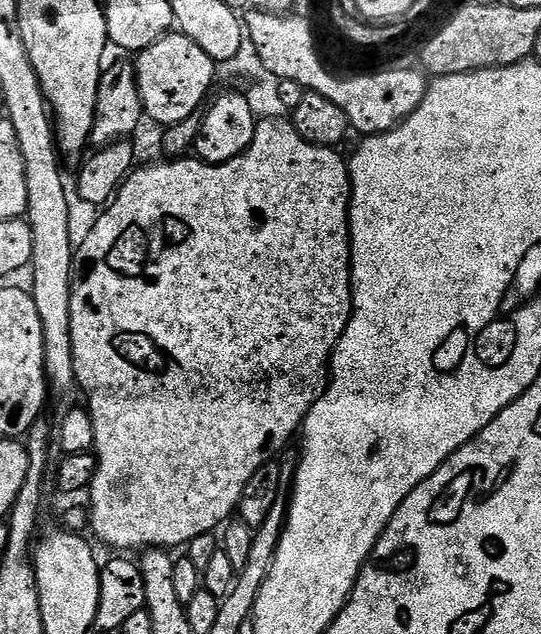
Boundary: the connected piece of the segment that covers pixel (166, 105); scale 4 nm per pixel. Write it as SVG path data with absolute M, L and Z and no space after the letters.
M183 34L164 36L151 44L145 52L139 53L134 63L145 117L160 124L159 126L171 126L197 115L209 99L208 91L212 88L212 79L218 76L218 64L197 42Z

